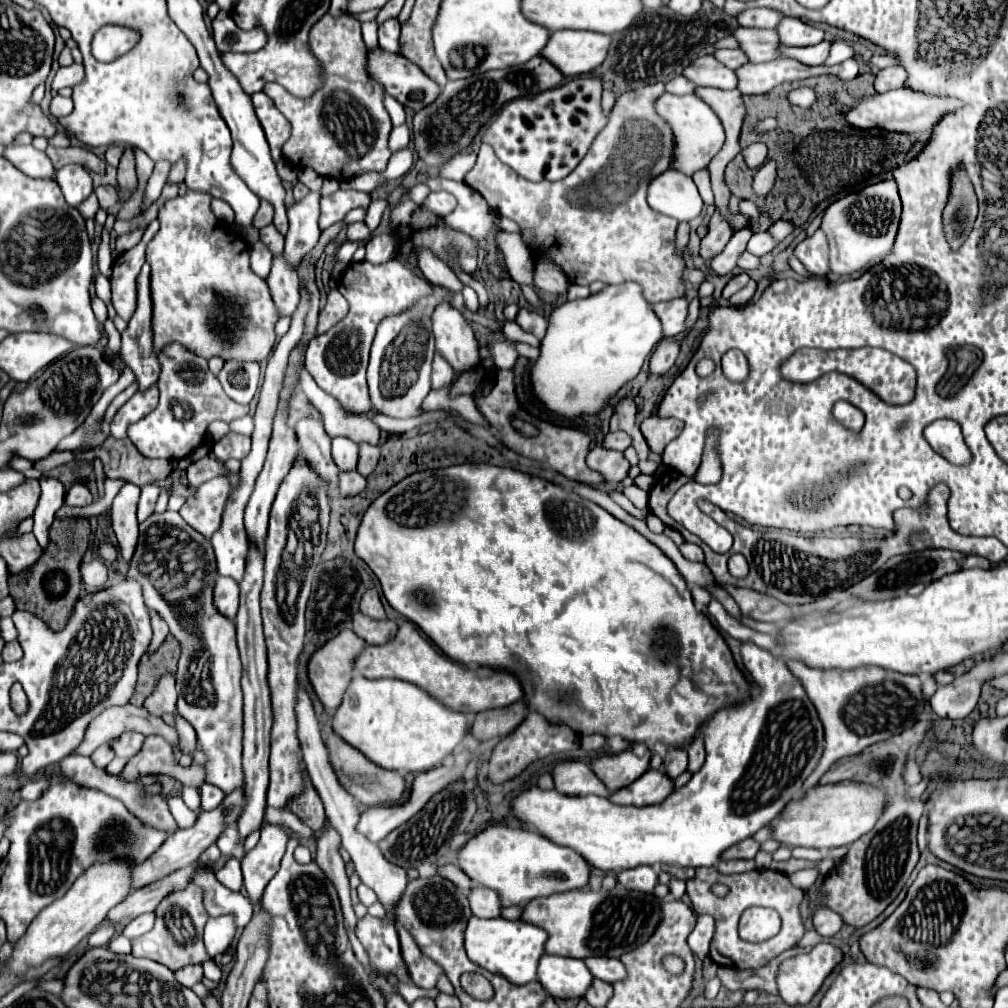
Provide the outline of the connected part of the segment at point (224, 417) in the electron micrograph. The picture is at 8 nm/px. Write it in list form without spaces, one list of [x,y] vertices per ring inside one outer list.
[[[168,345],[158,357],[162,365],[158,379],[160,403],[150,415],[128,425],[126,429],[130,441],[138,447],[142,457],[178,461],[182,457],[188,457],[198,445],[204,443],[208,425],[212,421],[230,423],[238,417],[248,415],[250,407],[232,401],[224,393],[220,381],[210,373],[206,359],[190,353],[188,349],[182,349],[182,345]]]

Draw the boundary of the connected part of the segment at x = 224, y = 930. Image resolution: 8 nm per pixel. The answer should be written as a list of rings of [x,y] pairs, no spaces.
[[[232,915],[208,919],[206,929],[204,929],[204,945],[206,945],[208,955],[216,957],[224,953],[234,941],[234,933],[236,933],[236,923]]]

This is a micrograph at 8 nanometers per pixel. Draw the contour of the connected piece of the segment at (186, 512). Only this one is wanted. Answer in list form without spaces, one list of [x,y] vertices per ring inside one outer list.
[[[226,475],[217,476],[202,484],[195,495],[180,509],[180,515],[204,537],[212,537],[212,533],[220,527],[222,509],[230,495],[230,481]]]

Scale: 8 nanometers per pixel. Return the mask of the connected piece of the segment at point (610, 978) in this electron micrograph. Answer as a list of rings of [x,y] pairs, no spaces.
[[[586,957],[584,963],[594,977],[598,977],[606,983],[614,983],[614,981],[620,981],[620,977],[626,977],[626,971],[624,971],[624,965],[620,963],[620,959]]]

